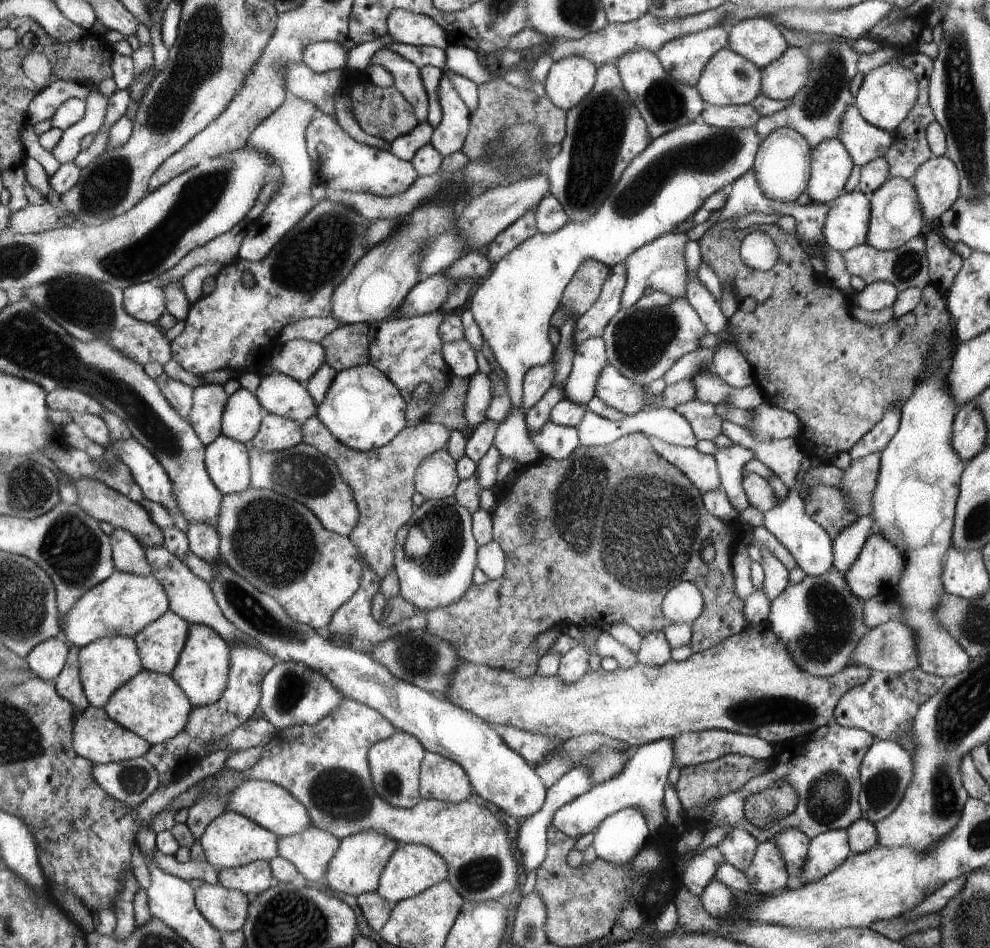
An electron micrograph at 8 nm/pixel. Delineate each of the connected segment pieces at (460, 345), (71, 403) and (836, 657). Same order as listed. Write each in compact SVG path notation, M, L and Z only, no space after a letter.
M466 338L443 342L443 358L453 375L469 379L479 370L478 357Z
M74 388L57 389L50 392L49 407L56 411L82 412L82 414L94 415L100 415L106 410L106 406L98 398Z
M834 566L820 574L805 574L801 582L788 586L772 600L767 621L786 643L792 660L812 676L832 676L843 670L862 636L870 630L862 614L864 601L846 584L845 574Z

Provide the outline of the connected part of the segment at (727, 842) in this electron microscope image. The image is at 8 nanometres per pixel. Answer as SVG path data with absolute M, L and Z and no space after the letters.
M732 826L732 832L722 842L716 844L725 862L741 871L750 866L757 846L758 841L754 836L740 826Z

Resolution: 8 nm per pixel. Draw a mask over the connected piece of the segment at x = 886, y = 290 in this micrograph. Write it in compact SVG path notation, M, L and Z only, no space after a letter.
M878 281L867 284L862 291L852 295L852 302L854 307L866 311L886 310L888 306L894 306L898 294L898 290L892 284L886 281Z

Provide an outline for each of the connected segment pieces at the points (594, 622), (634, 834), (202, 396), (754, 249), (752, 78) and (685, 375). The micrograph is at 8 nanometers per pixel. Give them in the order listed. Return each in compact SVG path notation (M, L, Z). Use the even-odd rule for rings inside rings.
M643 433L626 434L618 438L615 442L606 445L602 444L592 447L579 445L568 458L562 460L554 460L551 457L542 456L536 462L524 466L524 471L512 480L509 488L500 487L500 499L498 500L498 504L496 504L496 508L492 510L491 516L493 521L493 540L496 540L502 546L502 550L504 550L504 555L506 556L504 574L500 578L482 582L482 584L473 582L461 600L452 602L452 604L448 604L444 608L432 610L426 616L427 626L425 629L430 634L436 634L438 638L454 644L454 650L458 652L458 656L460 656L462 662L484 664L484 666L490 666L490 668L504 668L505 670L514 672L514 674L518 674L518 676L522 676L522 678L528 678L528 676L533 676L536 673L540 660L537 650L532 650L532 642L542 632L554 626L564 627L566 625L575 625L583 630L587 627L607 626L612 622L624 622L624 624L632 626L634 631L638 632L641 636L646 636L650 632L660 631L664 628L664 614L662 613L663 599L672 588L682 582L694 582L704 596L704 610L702 610L700 616L692 623L691 646L693 647L693 652L708 650L708 648L724 642L726 638L738 634L738 632L741 632L749 624L746 622L745 601L738 598L738 592L736 592L736 586L734 586L736 576L734 576L732 557L732 546L734 544L742 545L742 536L746 536L746 530L742 528L741 522L724 524L722 518L716 518L716 516L712 516L710 512L707 512L704 507L704 498L701 490L676 465L672 465L668 460L665 460L653 448L649 437ZM704 540L710 540L714 548L716 548L716 556L713 562L706 563L700 558L700 550L702 544L704 544ZM712 570L718 570L722 574L722 584L718 586L717 590L710 589L708 582L706 582L706 576Z
M635 807L623 808L601 820L594 836L597 856L618 866L630 864L651 838L644 814Z
M202 383L193 390L193 406L187 420L202 444L209 446L221 436L221 421L229 396L220 384Z
M756 231L748 234L739 249L744 264L754 270L766 271L778 260L778 250L772 238L764 232Z
M725 48L706 64L701 80L698 80L697 89L707 105L750 105L761 92L761 70L751 60Z
M697 347L695 350L692 350L692 352L688 352L687 354L684 354L684 356L680 356L680 358L674 362L674 365L670 368L670 371L665 373L663 378L666 382L666 385L668 386L685 379L692 379L694 376L702 374L702 372L708 372L708 374L714 374L714 376L718 376L718 374L714 372L713 349Z

